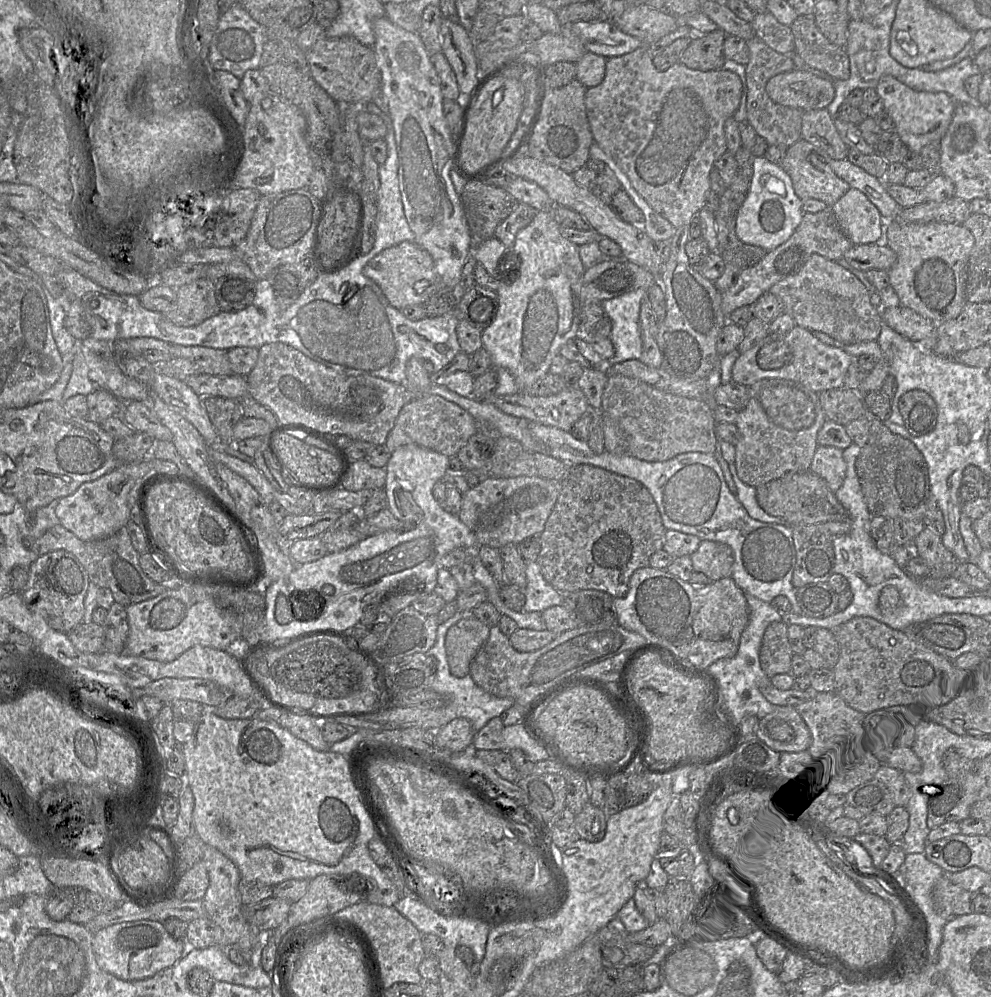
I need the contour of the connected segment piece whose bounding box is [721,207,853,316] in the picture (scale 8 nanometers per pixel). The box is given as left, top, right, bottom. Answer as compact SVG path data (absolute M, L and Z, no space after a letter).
M830 207L816 213L804 213L800 224L786 242L767 251L755 265L741 270L735 284L721 294L723 313L728 316L735 309L752 306L774 284L799 272L811 256L820 255L836 261L842 259L851 246L853 243L841 231Z

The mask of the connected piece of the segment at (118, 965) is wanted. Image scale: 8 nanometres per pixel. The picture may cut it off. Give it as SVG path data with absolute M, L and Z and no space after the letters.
M152 920L118 923L94 933L92 949L100 969L125 981L143 980L175 965L187 952L184 940L174 939L163 924Z

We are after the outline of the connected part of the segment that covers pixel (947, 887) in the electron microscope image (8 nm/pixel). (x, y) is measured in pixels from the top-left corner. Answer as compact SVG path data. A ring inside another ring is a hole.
M944 875L936 882L932 901L936 913L948 921L957 916L973 913L973 893L953 884Z

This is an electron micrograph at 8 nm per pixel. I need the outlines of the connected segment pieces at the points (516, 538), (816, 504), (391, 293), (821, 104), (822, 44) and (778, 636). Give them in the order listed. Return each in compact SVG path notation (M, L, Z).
M486 476L482 481L462 494L462 507L459 519L475 534L482 546L497 549L507 545L523 542L525 539L541 534L560 494L560 482L536 476L519 476L501 478Z
M810 470L789 473L756 488L759 506L772 516L781 517L793 525L848 521L849 516L823 478Z
M403 241L384 249L365 265L363 274L380 287L388 302L398 310L411 305L423 305L433 293L442 288L442 280L436 272L432 256L415 242Z
M795 69L771 77L765 89L773 102L803 111L826 108L835 95L831 80Z
M798 16L790 25L795 52L811 68L828 74L834 80L847 80L850 76L849 57L844 47L831 43L817 28L812 16Z
M782 621L771 622L762 638L759 661L766 676L771 679L776 675L791 671L793 653L788 641L788 625Z

